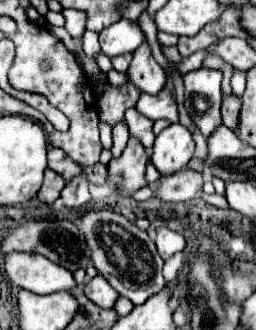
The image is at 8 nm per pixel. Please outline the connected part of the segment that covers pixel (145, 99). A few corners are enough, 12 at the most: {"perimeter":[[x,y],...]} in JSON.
{"perimeter":[[166,87],[140,93],[136,109],[152,121],[178,123],[178,107]]}

